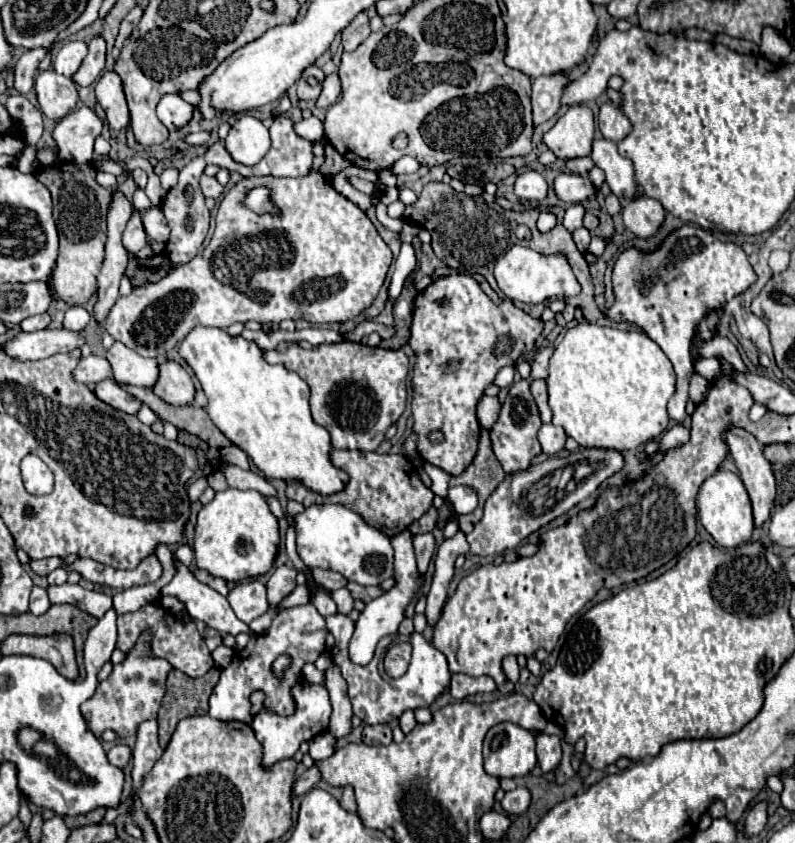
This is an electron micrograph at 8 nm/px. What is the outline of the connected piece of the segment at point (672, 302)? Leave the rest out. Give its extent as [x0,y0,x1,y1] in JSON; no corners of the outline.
[607,224,757,422]

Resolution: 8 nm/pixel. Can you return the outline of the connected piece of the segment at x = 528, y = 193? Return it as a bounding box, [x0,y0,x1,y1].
[515,170,547,200]

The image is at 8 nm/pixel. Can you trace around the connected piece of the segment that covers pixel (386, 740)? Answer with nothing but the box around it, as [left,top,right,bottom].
[363,724,391,744]

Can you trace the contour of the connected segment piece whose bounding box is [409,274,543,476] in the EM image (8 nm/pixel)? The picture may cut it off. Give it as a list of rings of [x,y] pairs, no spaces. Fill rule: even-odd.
[[[451,274],[445,278],[437,278],[429,284],[423,292],[415,298],[415,312],[411,324],[411,338],[409,346],[415,352],[415,368],[413,368],[413,432],[417,434],[417,452],[419,456],[445,470],[451,476],[461,474],[477,454],[477,440],[479,440],[479,422],[475,416],[475,406],[483,396],[483,390],[493,382],[495,374],[503,366],[513,366],[521,354],[531,352],[535,340],[543,330],[541,320],[533,320],[529,314],[519,310],[511,300],[503,300],[501,304],[493,304],[487,294],[479,288],[473,276],[469,274]],[[435,298],[451,298],[447,306],[437,306]],[[429,430],[441,430],[445,440],[443,444],[431,444],[427,440]]]

